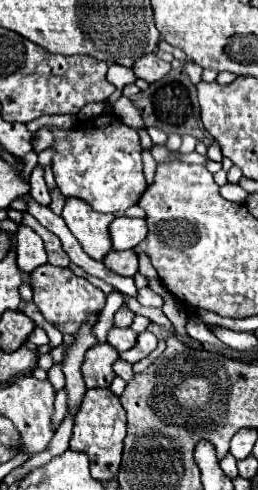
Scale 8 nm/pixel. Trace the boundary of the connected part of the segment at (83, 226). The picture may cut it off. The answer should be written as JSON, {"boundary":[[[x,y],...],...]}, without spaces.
{"boundary":[[[75,196],[65,198],[63,220],[79,244],[85,248],[89,256],[95,260],[103,260],[103,256],[111,250],[109,244],[109,222],[115,218],[111,214],[101,214],[89,208],[85,200],[77,200]]]}

